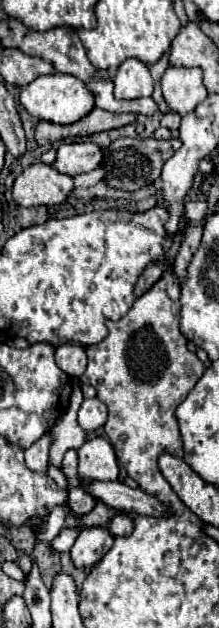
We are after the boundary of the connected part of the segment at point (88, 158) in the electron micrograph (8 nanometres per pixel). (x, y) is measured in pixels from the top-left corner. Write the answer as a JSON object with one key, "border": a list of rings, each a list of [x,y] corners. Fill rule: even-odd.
{"border":[[[76,142],[76,144],[60,144],[58,158],[54,162],[56,170],[68,176],[84,174],[100,166],[102,148],[92,142]]]}

